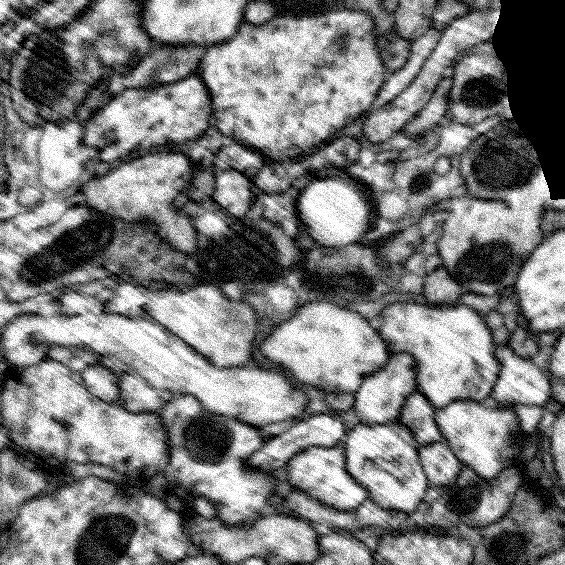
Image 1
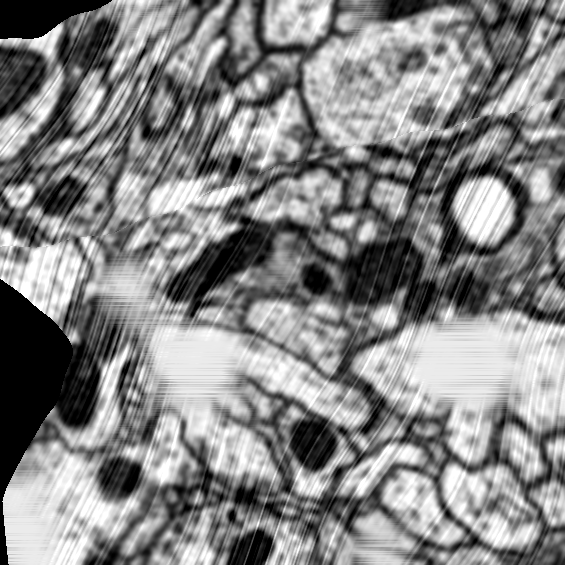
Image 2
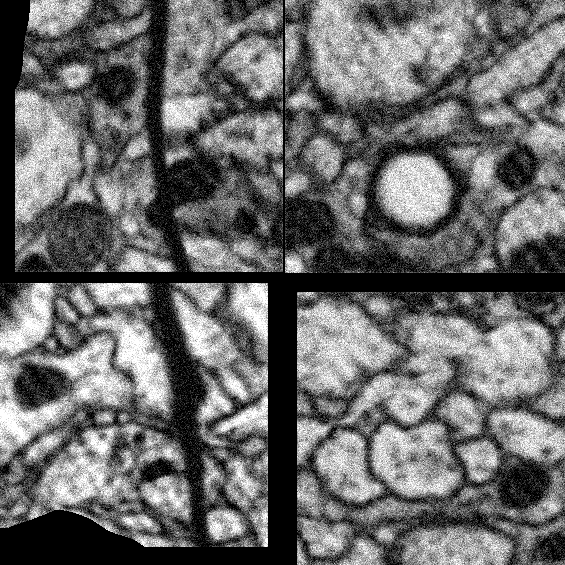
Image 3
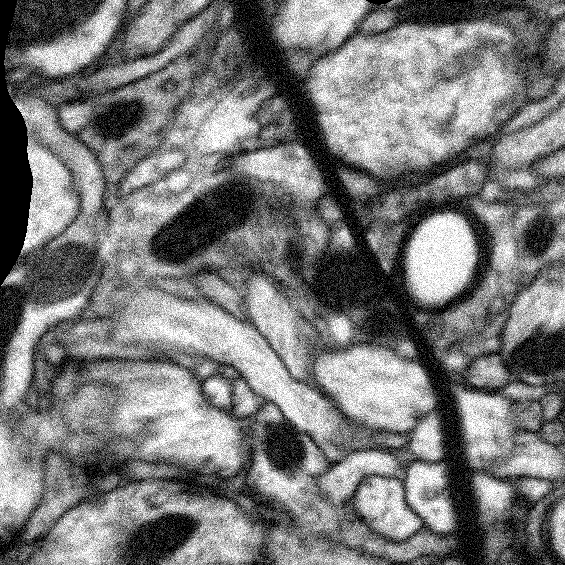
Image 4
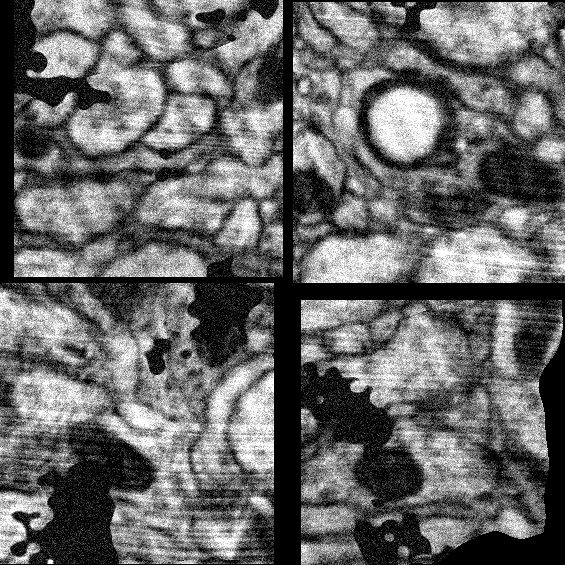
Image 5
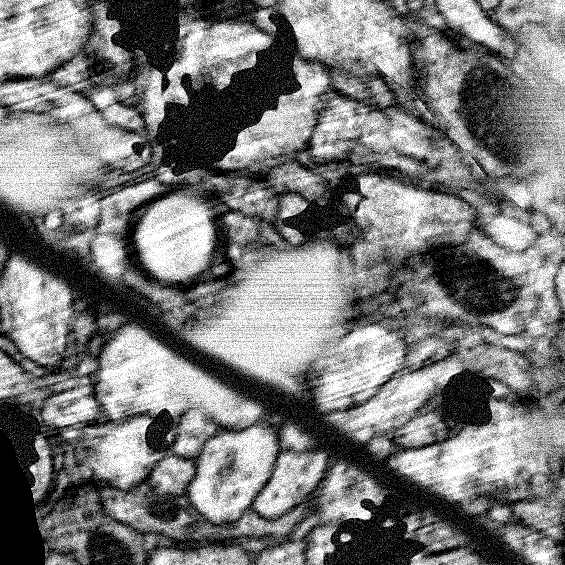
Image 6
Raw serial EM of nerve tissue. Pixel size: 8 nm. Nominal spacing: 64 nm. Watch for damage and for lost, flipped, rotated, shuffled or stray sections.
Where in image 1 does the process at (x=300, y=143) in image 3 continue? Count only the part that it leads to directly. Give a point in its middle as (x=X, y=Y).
(x=203, y=186)

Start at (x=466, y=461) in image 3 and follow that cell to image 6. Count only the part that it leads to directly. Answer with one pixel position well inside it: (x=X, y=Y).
(x=168, y=477)

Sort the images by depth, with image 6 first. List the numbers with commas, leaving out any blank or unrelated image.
6, 5, 1, 4, 2, 3

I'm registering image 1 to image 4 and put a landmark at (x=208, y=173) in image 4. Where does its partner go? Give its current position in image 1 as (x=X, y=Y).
(x=71, y=204)

